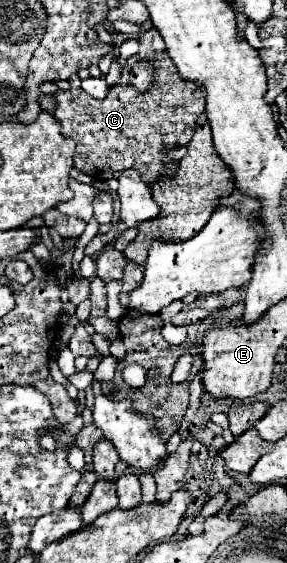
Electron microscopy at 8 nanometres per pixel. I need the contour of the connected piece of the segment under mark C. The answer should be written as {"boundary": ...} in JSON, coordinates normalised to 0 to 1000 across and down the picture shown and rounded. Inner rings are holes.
{"boundary":[[[505,53],[484,64],[484,78],[491,89],[425,119],[422,149],[394,153],[366,178],[310,174],[289,156],[199,160],[178,167],[192,174],[192,206],[220,224],[213,234],[261,245],[268,252],[261,298],[324,320],[380,320],[394,316],[394,306],[429,306],[443,298],[484,302],[505,327],[526,327],[575,309],[603,309],[617,295],[568,295],[568,270],[582,263],[659,256],[686,206],[714,195],[700,156],[679,146],[638,142],[582,92],[547,85],[568,82],[547,53]],[[498,105],[526,107],[547,117],[547,142],[519,163],[477,163],[443,146],[463,114]]]}

